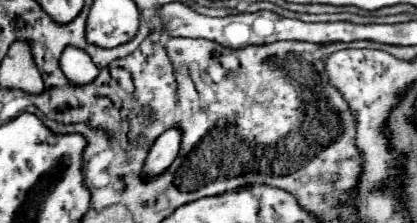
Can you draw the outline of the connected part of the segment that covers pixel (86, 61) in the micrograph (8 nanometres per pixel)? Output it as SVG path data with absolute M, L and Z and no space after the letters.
M68 45L68 49L64 49L64 53L60 57L60 67L62 67L64 75L70 79L70 83L74 83L74 85L86 85L86 83L94 81L98 75L98 67L92 63L88 53L84 53L84 49L76 49L72 45Z

